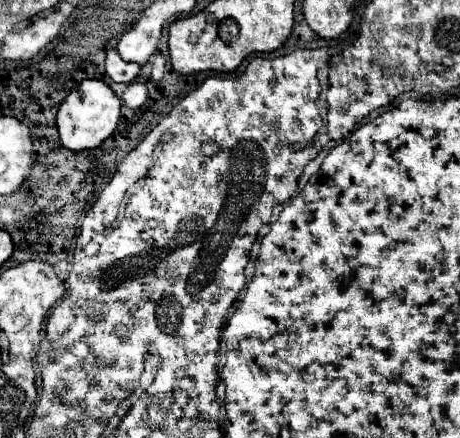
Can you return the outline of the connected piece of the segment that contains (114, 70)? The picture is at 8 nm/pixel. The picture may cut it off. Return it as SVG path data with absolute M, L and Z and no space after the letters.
M111 49L107 53L107 61L105 61L105 71L107 75L117 81L117 83L131 83L137 73L139 73L139 65L137 63L127 63L121 59L121 55L117 53L117 49Z

